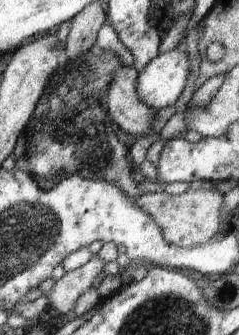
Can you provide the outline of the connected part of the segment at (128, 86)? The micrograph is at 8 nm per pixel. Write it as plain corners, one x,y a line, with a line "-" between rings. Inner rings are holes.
121,63
113,73
115,75
107,91
107,112
126,133
141,137
149,135
151,121
157,109
147,107
137,97
135,83
137,83
138,72
133,66
127,67

